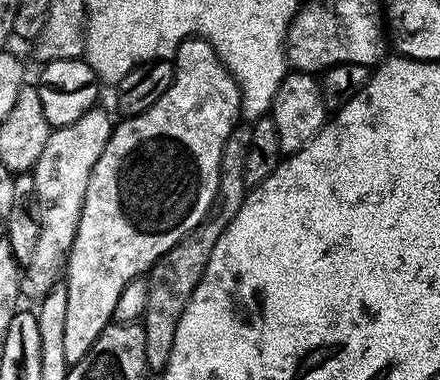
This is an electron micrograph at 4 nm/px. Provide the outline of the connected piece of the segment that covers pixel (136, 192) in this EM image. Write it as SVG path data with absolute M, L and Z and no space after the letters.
M194 38L184 42L176 55L175 62L177 67L175 84L167 92L167 96L163 96L163 100L159 100L159 104L155 104L155 108L151 108L151 112L143 112L143 116L138 118L125 118L122 121L122 126L120 123L114 129L111 144L107 144L107 152L103 152L99 164L95 164L95 172L91 176L91 184L87 188L87 200L83 208L79 232L75 236L75 244L71 248L69 261L63 271L64 281L69 288L67 292L66 361L70 364L76 364L79 360L83 360L83 356L87 356L87 352L91 352L95 340L99 340L102 332L111 325L115 316L115 308L119 308L119 296L123 296L123 288L127 288L127 284L131 284L135 279L148 275L160 258L167 256L167 252L171 252L171 248L178 246L192 230L199 228L199 224L210 214L213 202L217 199L217 193L221 187L221 165L225 159L225 145L243 118L241 90L237 87L237 82L233 79L230 70L226 68L223 59L217 55L216 48L203 38Z

